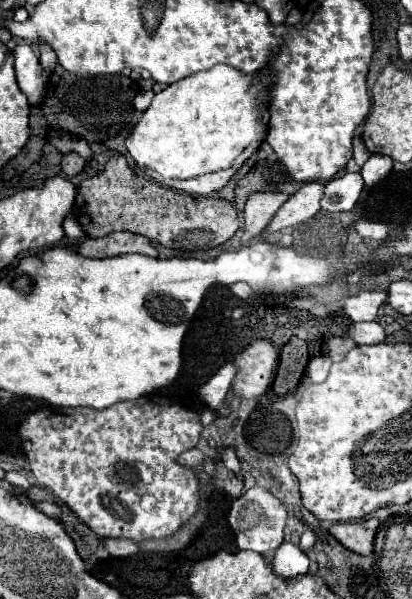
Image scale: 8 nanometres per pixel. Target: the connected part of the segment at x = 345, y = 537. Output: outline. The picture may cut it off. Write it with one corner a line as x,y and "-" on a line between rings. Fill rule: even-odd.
365,519
365,521
351,521
351,523
333,523
329,527
329,533
343,543
349,551
355,551
357,555
371,555
373,553
373,537
377,531
379,519
-
355,525
355,527
345,527

